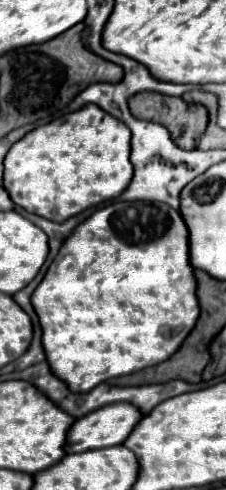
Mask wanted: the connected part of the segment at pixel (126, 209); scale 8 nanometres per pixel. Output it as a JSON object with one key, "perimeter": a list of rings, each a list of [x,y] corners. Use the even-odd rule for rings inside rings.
{"perimeter":[[[117,200],[113,204],[99,208],[85,222],[81,222],[73,230],[73,234],[63,242],[57,258],[53,260],[53,264],[49,266],[49,270],[43,278],[43,282],[37,286],[35,294],[31,296],[31,302],[33,302],[35,312],[39,314],[39,322],[41,322],[41,330],[43,330],[43,350],[45,350],[47,362],[49,362],[53,374],[57,378],[61,378],[63,382],[67,382],[67,386],[75,392],[87,392],[87,390],[95,388],[99,382],[143,370],[147,366],[155,366],[155,364],[171,358],[179,350],[183,340],[189,336],[189,332],[193,330],[193,326],[199,318],[199,302],[197,302],[197,294],[195,294],[195,274],[193,274],[193,266],[189,260],[189,230],[187,230],[185,220],[181,218],[179,210],[173,210],[171,206],[159,204],[159,202]]]}

